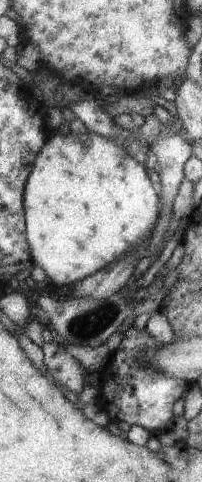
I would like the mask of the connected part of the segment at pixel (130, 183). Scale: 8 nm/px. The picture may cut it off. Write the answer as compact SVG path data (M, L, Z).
M86 131L83 134L69 132L68 134L61 135L55 133L52 137L49 137L49 142L45 143L44 147L41 147L33 163L32 172L25 183L25 232L27 233L28 247L31 249L29 261L35 264L35 266L39 266L51 284L56 286L72 286L86 276L100 271L101 268L116 263L118 257L129 256L129 252L133 252L135 248L141 248L141 244L145 244L145 240L150 238L151 231L157 220L157 204L159 204L157 202L157 192L158 190L155 190L153 184L149 182L147 172L143 170L141 163L133 160L133 157L128 155L124 145L121 145L119 142L109 137L99 136L91 131Z

